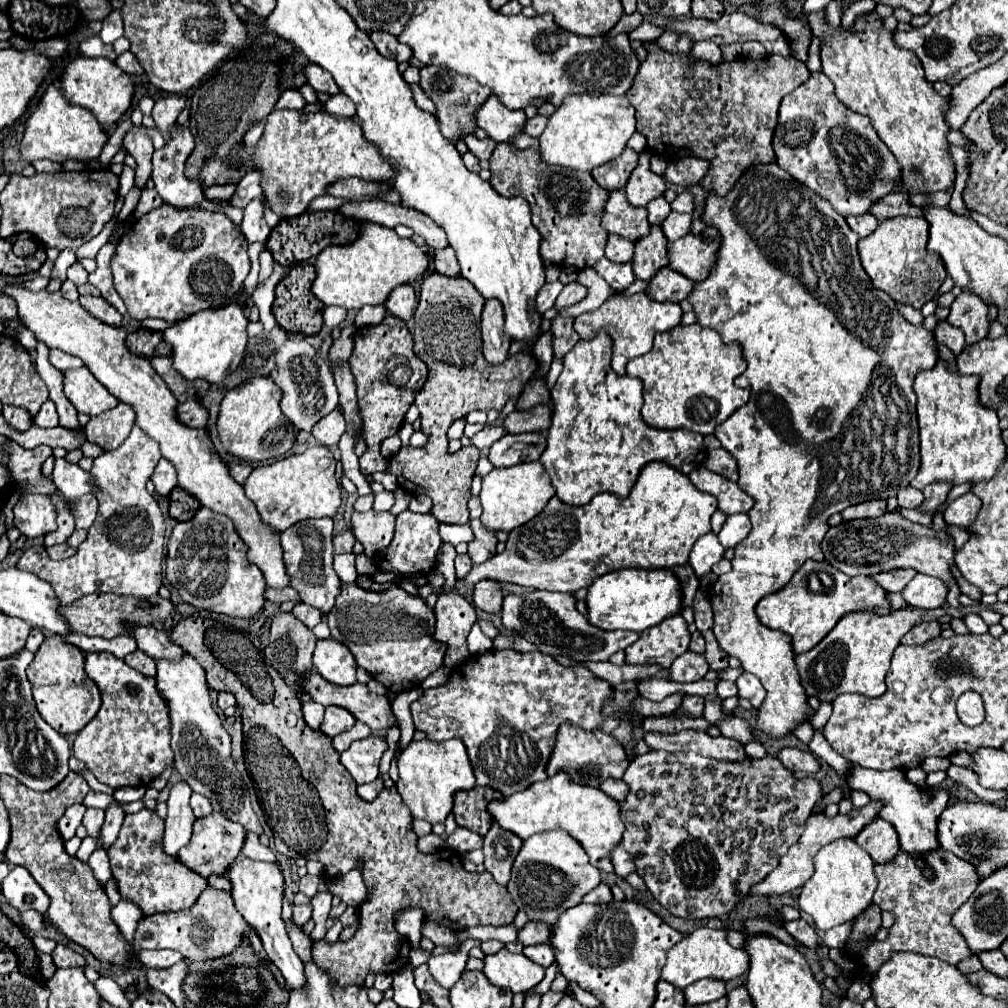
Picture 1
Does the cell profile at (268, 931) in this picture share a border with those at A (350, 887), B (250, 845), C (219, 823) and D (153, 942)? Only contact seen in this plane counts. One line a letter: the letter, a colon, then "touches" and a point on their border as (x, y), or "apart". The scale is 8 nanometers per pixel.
A: apart
B: touches (257, 860)
C: touches (231, 864)
D: touches (237, 910)

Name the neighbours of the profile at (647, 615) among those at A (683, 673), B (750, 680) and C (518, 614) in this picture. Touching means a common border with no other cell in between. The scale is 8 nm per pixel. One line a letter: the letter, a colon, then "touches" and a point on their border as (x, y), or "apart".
A: apart
B: apart
C: touches (609, 630)

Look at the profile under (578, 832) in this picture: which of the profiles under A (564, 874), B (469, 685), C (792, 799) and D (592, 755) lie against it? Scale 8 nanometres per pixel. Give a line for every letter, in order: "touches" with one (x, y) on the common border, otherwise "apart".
A: touches (573, 839)
B: touches (523, 788)
C: touches (622, 822)
D: touches (572, 779)

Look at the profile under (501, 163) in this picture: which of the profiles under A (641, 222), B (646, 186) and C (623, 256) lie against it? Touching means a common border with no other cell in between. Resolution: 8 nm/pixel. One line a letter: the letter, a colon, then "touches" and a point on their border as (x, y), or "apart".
A: touches (602, 214)
B: apart
C: touches (605, 245)

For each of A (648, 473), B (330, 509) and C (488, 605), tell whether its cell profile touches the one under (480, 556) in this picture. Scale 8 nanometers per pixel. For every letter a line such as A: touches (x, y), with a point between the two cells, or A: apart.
A: touches (485, 561)
B: apart
C: apart

